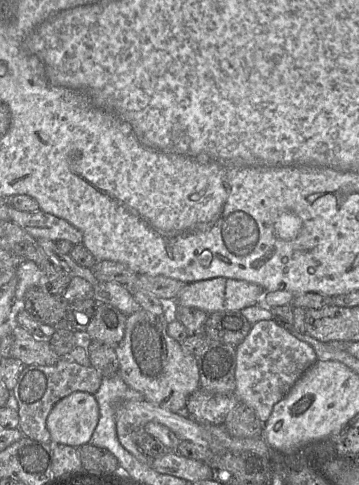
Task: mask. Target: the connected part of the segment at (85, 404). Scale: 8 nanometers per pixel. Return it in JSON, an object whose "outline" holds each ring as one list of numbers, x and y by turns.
{"outline":[[76,391,54,405,46,427,53,445,79,448,89,443,98,421,99,406,94,394]]}

